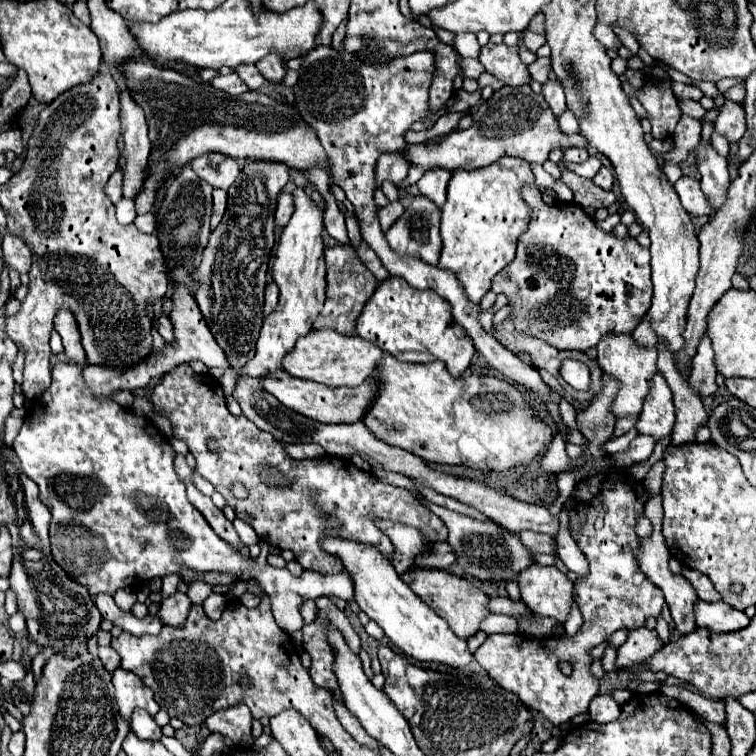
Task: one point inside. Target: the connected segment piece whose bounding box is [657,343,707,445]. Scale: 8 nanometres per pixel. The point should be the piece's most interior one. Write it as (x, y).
(691, 414)

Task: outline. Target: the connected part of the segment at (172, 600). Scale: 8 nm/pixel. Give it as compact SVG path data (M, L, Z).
M175 593L173 597L169 597L161 603L157 617L163 621L163 625L181 627L181 623L185 623L185 619L189 615L189 607L191 607L189 597L185 593Z

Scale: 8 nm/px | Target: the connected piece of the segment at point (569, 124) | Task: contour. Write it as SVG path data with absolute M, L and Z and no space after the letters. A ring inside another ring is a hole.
M566 109L565 113L558 119L561 131L566 135L572 135L579 131L578 121L570 111Z

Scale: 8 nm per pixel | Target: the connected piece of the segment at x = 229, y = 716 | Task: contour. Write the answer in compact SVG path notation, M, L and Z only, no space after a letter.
M245 705L221 709L213 715L209 715L205 721L209 731L229 737L239 747L251 747L253 745L251 723L253 723L253 715L251 715L249 707L245 707Z

